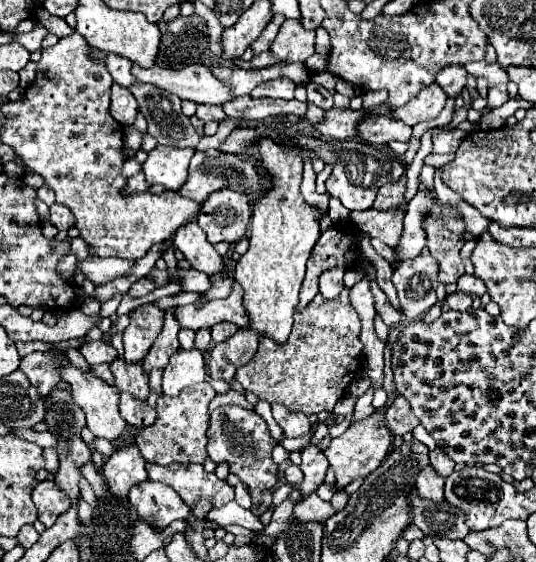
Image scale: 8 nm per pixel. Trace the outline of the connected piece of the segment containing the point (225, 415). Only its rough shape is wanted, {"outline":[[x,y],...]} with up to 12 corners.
{"outline":[[239,405],[211,413],[207,451],[257,503],[277,483],[265,421]]}

